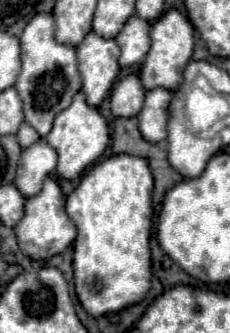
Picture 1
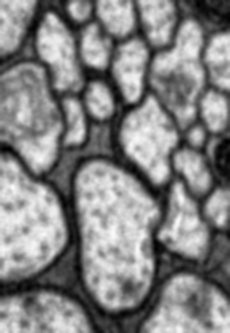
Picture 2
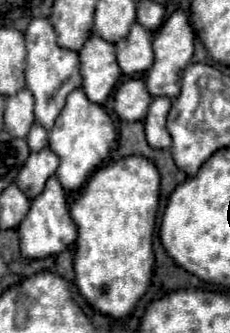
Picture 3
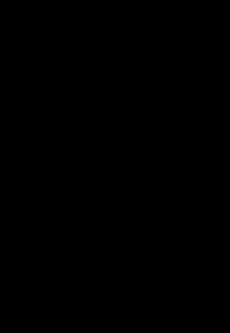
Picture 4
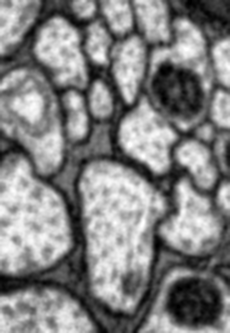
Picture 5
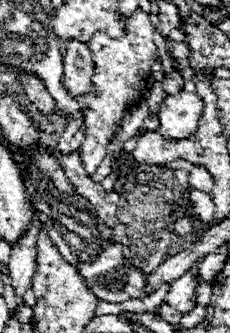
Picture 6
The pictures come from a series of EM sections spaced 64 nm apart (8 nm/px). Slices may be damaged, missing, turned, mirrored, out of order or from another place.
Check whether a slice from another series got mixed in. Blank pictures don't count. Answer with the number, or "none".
6

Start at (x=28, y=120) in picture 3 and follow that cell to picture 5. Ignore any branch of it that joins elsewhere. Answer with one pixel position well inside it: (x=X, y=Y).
(x=223, y=113)

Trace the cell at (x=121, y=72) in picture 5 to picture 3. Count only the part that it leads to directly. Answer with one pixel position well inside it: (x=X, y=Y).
(x=101, y=72)

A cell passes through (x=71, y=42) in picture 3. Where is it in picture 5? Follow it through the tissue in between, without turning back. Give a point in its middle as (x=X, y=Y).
(x=151, y=14)

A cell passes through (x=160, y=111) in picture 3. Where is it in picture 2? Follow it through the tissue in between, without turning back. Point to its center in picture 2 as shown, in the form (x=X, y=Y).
(x=76, y=121)

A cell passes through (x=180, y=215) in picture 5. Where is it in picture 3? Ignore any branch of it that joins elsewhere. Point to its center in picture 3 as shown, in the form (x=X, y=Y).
(x=48, y=229)

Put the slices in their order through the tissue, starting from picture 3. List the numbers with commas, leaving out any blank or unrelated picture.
3, 2, 1, 5

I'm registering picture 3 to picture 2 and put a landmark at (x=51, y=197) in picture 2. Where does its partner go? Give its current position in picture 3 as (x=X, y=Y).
(x=178, y=196)

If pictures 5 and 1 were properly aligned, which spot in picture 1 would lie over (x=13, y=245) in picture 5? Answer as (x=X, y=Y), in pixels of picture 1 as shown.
(x=217, y=247)

